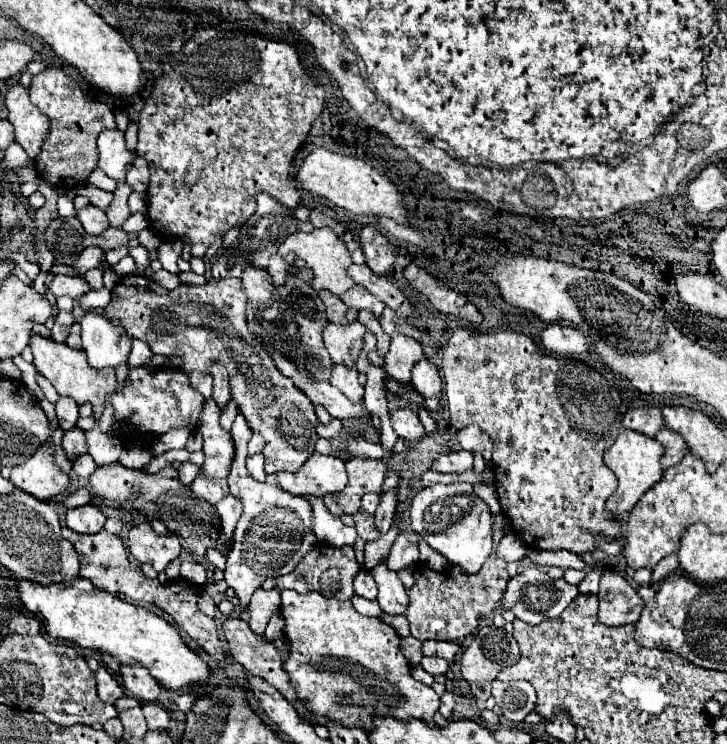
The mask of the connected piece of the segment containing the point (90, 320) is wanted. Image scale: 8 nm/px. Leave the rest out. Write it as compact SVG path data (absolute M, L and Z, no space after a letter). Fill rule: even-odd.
M87 312L81 320L83 350L91 366L121 366L129 360L131 338L121 336L105 316Z

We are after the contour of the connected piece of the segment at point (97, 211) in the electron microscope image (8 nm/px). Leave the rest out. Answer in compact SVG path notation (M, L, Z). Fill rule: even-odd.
M85 206L83 210L77 212L77 218L79 222L83 224L83 228L93 234L93 236L99 236L103 234L107 228L109 228L109 220L107 220L107 214L101 210L101 208L95 208L95 206Z

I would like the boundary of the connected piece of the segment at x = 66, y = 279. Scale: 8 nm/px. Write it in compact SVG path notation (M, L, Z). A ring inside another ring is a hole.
M53 276L51 284L49 284L49 290L53 296L71 296L71 298L77 298L85 292L89 292L89 284L85 278L71 278L71 276Z

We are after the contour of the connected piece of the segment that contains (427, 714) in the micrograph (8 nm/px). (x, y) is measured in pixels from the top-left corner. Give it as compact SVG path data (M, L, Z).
M293 590L281 592L281 616L285 620L285 636L289 638L289 654L283 660L283 668L289 674L289 684L297 692L297 698L303 706L309 708L315 716L325 716L335 724L341 724L341 704L343 706L361 706L361 722L373 716L391 716L399 722L409 722L411 718L423 720L429 726L437 726L433 716L439 710L439 696L433 688L417 682L411 676L409 662L401 654L401 636L379 618L361 616L351 602L331 600L323 594L297 594Z

